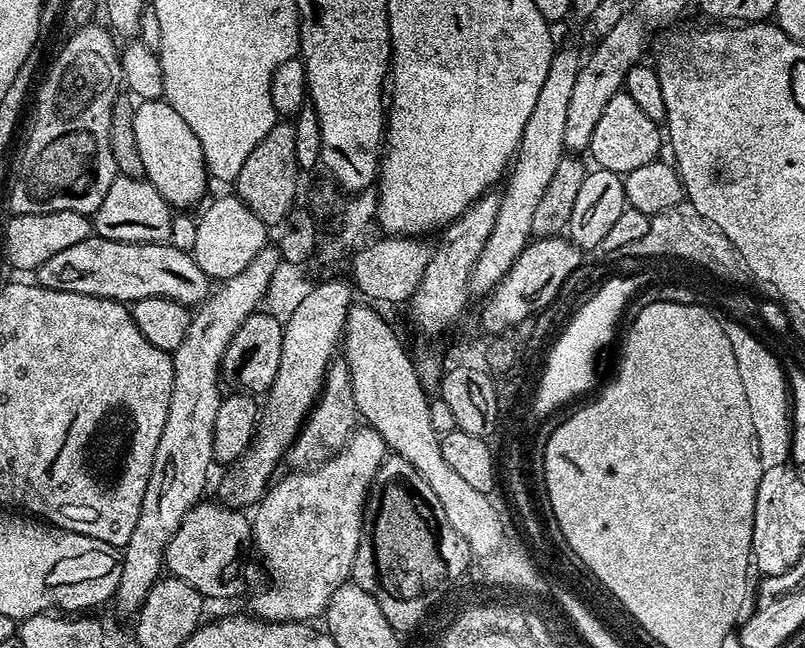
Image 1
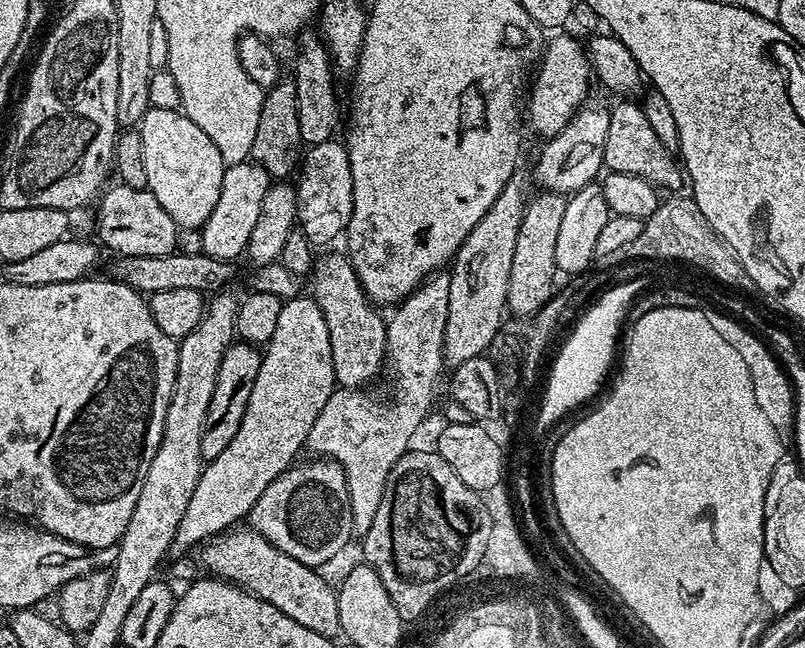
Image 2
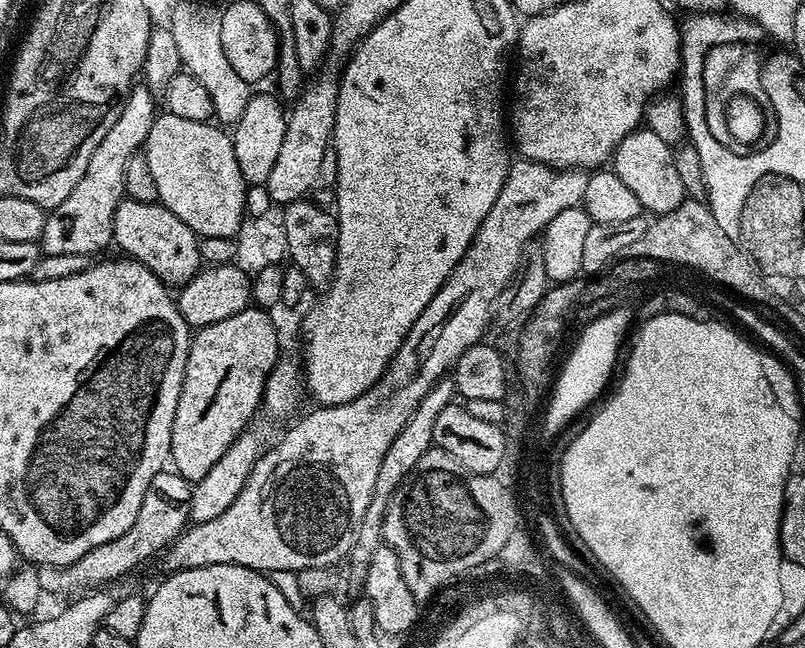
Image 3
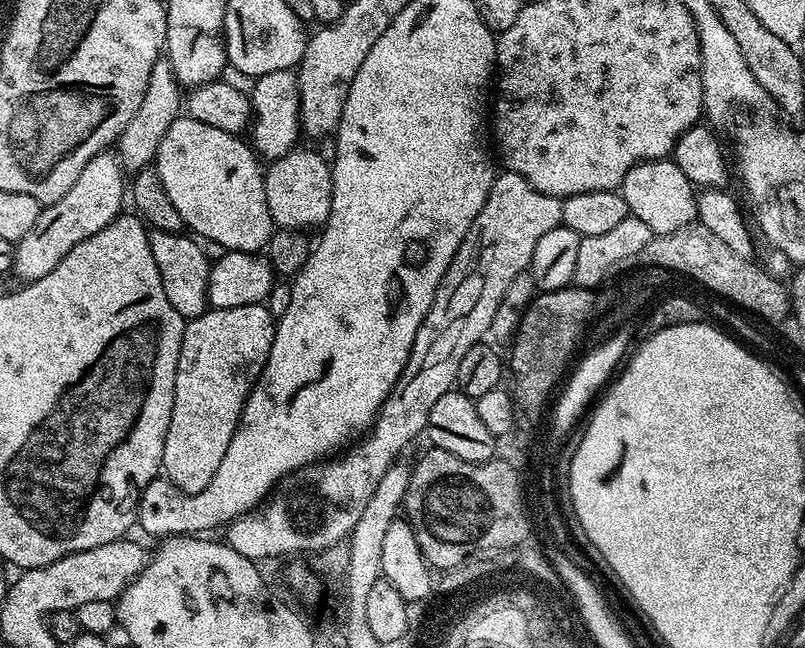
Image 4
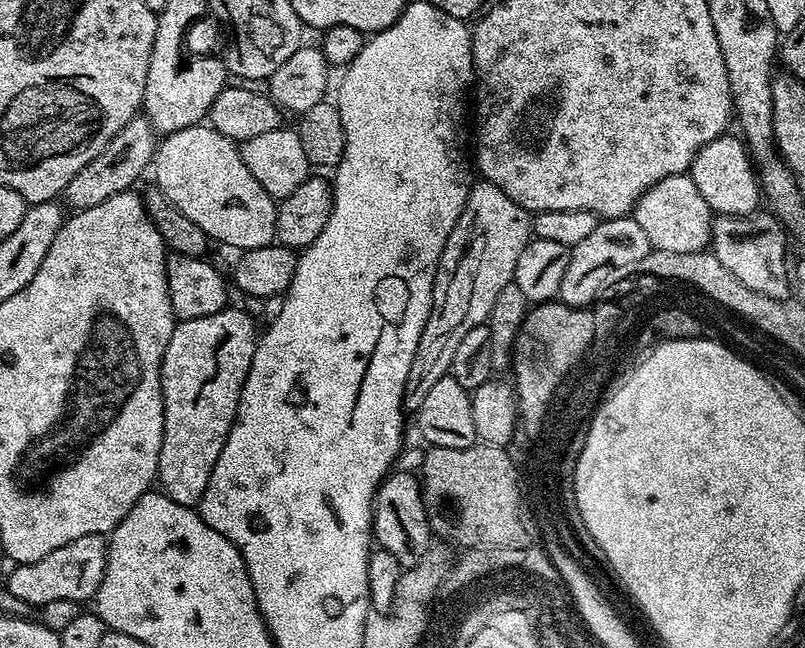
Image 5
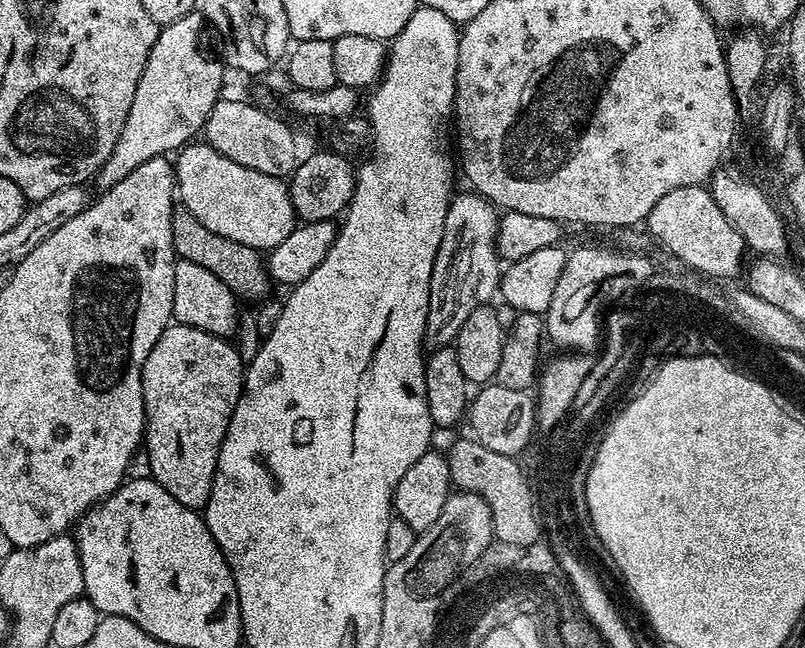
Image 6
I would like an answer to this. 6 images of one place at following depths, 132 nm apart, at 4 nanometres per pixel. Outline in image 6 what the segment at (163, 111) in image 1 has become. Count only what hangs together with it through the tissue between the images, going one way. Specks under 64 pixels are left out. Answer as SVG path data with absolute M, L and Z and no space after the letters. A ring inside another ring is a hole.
M207 142L185 144L175 157L174 167L179 203L188 208L190 214L194 214L194 218L198 218L202 226L206 226L206 230L214 230L214 234L222 234L222 238L231 238L233 242L242 242L242 246L270 250L278 246L278 242L283 242L286 234L296 229L296 211L290 202L287 183L281 177L240 166L230 158L224 157Z

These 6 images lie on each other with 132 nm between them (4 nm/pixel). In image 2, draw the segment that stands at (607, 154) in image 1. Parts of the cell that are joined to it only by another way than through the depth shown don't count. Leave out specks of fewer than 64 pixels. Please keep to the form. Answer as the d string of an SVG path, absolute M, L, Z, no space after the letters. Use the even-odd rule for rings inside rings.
M620 102L610 111L610 130L606 130L606 150L604 151L604 168L608 172L634 174L646 178L646 182L656 185L657 189L676 188L682 180L682 168L677 157L662 146L658 134L650 127L650 121L636 102Z

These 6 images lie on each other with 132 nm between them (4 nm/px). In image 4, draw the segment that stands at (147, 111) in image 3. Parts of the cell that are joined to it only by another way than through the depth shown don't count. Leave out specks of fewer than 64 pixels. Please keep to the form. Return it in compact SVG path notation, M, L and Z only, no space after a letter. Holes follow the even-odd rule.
M115 151L100 152L90 162L86 162L86 170L78 174L78 182L58 198L58 202L41 207L38 222L30 226L30 234L15 241L12 253L11 271L17 281L31 282L50 274L78 242L86 242L90 234L98 234L110 221L121 215L120 208L126 204L126 171Z

